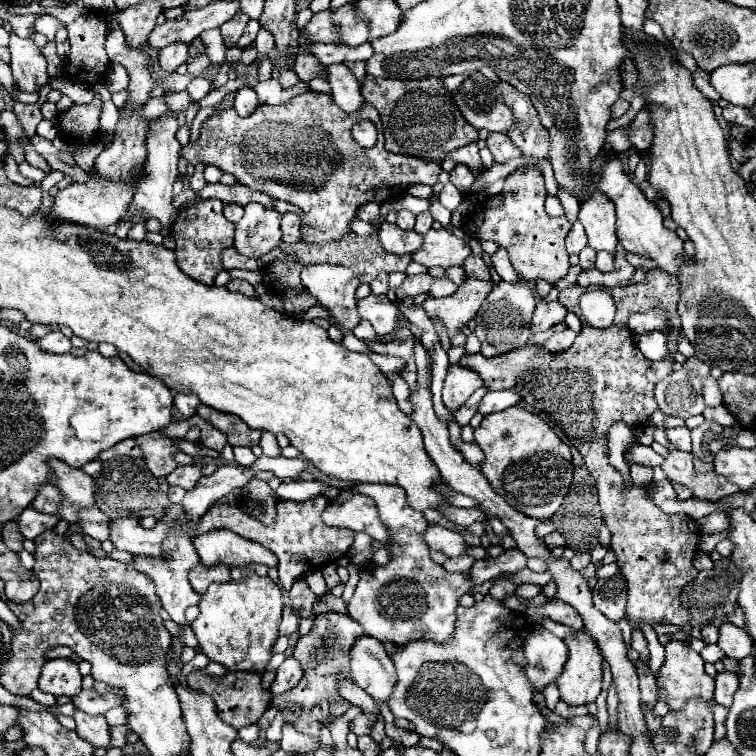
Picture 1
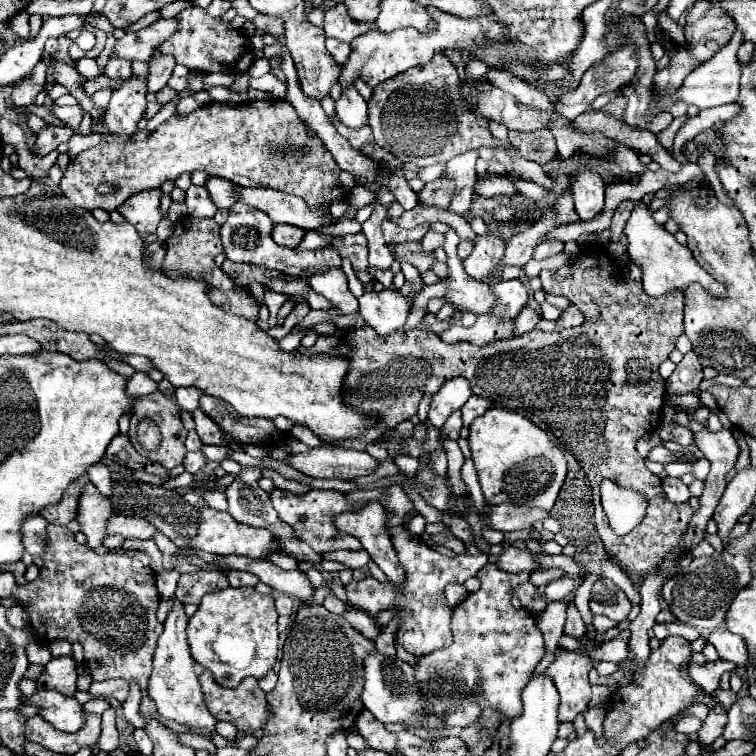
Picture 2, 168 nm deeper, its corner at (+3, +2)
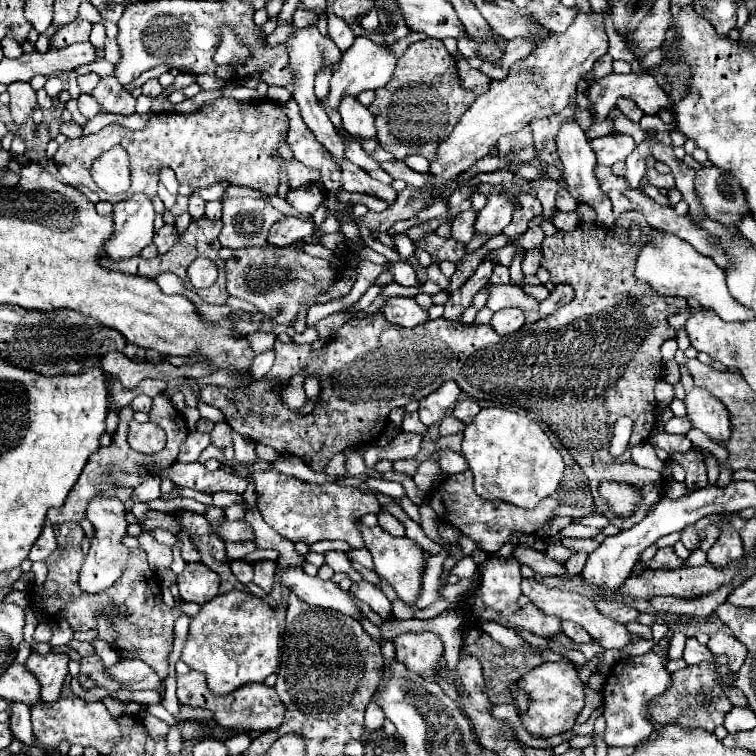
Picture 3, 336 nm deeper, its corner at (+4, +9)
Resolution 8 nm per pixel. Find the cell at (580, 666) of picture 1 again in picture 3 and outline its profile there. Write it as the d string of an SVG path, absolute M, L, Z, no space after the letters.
M567 661L561 663L543 663L541 667L535 667L533 671L525 673L517 681L519 689L529 695L529 705L527 711L521 713L521 723L527 729L527 733L537 735L537 737L553 737L563 731L573 729L577 715L585 707L585 691L583 683L579 679L579 673L575 667Z

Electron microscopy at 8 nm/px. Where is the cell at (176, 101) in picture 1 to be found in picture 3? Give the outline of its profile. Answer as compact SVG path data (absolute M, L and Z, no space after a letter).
M115 77L101 79L101 83L91 91L91 97L101 105L103 111L133 115L135 111L135 97L123 91L123 85L115 81Z

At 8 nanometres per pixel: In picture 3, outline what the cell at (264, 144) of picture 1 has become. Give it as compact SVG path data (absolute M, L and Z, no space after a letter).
M223 97L201 107L201 111L193 115L179 115L173 111L159 113L151 117L147 127L141 131L109 125L91 137L67 139L63 145L59 145L53 161L65 183L89 185L91 163L105 153L105 149L121 145L131 157L131 193L145 193L149 199L153 199L153 189L159 183L161 165L171 167L179 183L189 183L195 189L225 181L229 185L277 195L281 169L287 169L291 189L319 179L317 171L309 171L309 167L301 167L297 161L289 163L285 159L273 159L273 151L279 147L279 141L285 139L287 129L289 123L277 103L247 101L245 107L241 107L237 99Z

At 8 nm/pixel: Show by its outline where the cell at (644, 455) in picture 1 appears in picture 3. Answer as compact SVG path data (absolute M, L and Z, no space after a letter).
M655 433L649 437L649 441L657 447L661 447L663 451L667 451L669 455L687 453L693 447L685 435L671 435L671 433Z

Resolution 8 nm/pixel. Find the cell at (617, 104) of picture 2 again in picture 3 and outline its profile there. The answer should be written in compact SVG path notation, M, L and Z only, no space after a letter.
M619 99L617 109L619 109L629 121L635 121L635 123L639 123L639 119L643 117L643 111L641 111L641 109L637 107L637 103L633 103L631 99Z

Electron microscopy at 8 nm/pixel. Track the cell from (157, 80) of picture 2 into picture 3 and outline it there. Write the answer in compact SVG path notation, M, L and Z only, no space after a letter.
M149 79L149 81L141 87L141 93L143 93L143 95L147 95L147 97L151 97L151 99L159 97L159 95L161 95L161 91L163 91L163 87L161 87L161 83L159 83L157 79Z

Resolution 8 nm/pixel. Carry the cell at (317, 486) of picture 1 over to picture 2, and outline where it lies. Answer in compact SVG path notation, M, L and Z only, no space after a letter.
M400 484L388 486L388 492L386 492L386 496L380 498L380 504L386 510L386 518L388 518L386 526L390 528L388 532L392 536L392 542L398 552L398 560L406 572L406 578L402 584L394 584L394 582L382 584L372 576L366 576L358 582L350 582L346 586L348 600L354 606L358 606L362 612L366 612L370 618L376 618L382 610L396 608L396 616L400 618L398 644L402 644L406 648L406 652L410 652L412 656L422 656L422 654L430 654L434 650L446 648L452 642L450 624L452 624L454 612L446 602L444 588L450 582L464 584L468 578L476 576L476 572L488 562L488 554L478 554L478 556L462 554L462 556L448 558L448 556L442 556L440 552L436 552L434 548L426 546L420 536L412 534L406 528L408 520L416 512L416 508Z

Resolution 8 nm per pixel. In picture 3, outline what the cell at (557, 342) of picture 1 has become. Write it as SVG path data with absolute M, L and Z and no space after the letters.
M567 283L555 285L555 289L549 293L549 297L547 297L545 301L541 301L541 305L539 305L541 317L551 315L551 313L557 311L559 307L567 305L571 299L573 299L573 287L571 287L571 285L567 285Z

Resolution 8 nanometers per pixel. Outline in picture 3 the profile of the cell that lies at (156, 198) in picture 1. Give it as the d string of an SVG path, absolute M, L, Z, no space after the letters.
M133 195L129 201L121 201L113 207L113 235L105 243L105 255L113 261L125 261L131 257L137 257L145 245L151 243L153 239L153 221L155 221L155 211L147 195Z

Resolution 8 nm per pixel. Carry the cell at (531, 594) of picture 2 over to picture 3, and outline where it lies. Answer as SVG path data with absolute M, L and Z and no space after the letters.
M523 579L521 591L523 591L523 595L529 597L529 601L535 607L545 611L547 615L555 615L563 621L573 621L573 623L581 625L603 649L623 649L627 643L631 643L631 633L627 631L627 627L619 625L619 623L613 623L613 619L605 619L605 615L601 615L597 611L595 603L589 597L583 597L575 591L563 591L563 589L557 589L557 587L547 587L545 583L535 581L535 579Z

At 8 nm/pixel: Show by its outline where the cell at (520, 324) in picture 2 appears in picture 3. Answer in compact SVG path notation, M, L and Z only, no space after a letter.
M501 309L491 319L491 327L499 335L511 335L511 333L519 331L523 327L523 323L525 323L525 315L523 315L523 311L517 311L517 309Z

